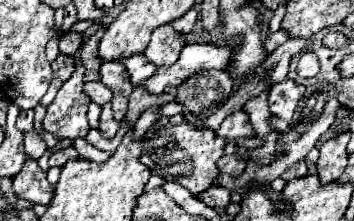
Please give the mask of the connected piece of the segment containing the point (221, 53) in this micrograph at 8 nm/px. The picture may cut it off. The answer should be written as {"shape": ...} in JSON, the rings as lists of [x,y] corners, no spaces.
{"shape":[[[194,43],[184,45],[180,59],[172,67],[160,67],[148,83],[142,83],[152,93],[162,93],[168,85],[182,85],[188,77],[202,69],[228,69],[232,63],[234,45],[208,45],[208,43]]]}

